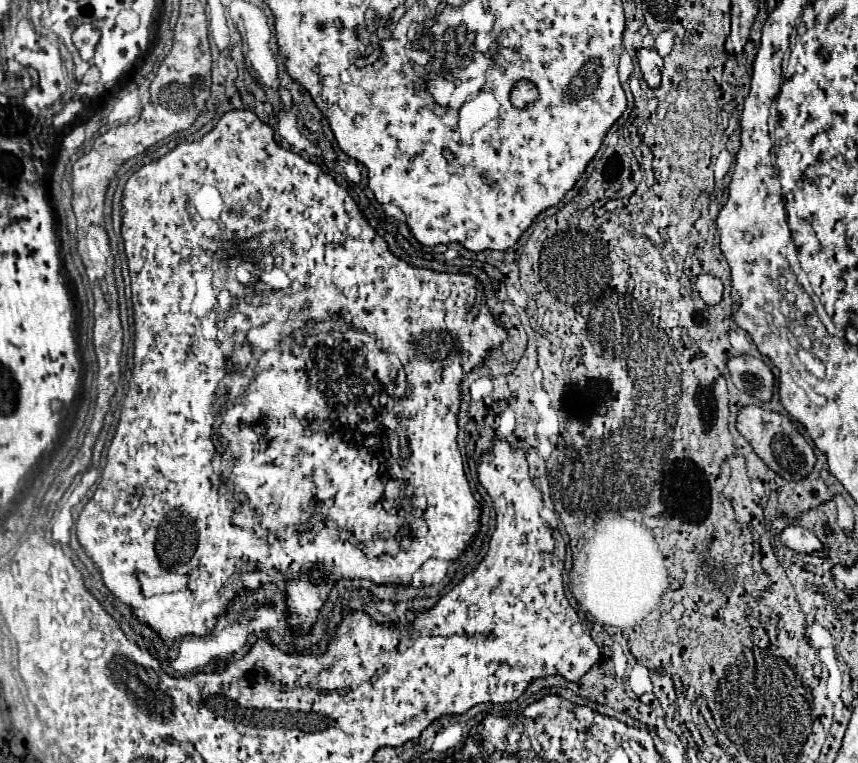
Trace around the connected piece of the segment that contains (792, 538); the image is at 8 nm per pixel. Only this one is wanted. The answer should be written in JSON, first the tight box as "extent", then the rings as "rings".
{"extent":[781,526,827,554],"rings":[[[787,526],[781,534],[781,542],[793,552],[801,552],[801,554],[815,554],[827,550],[827,546],[823,546],[823,542],[803,526]]]}

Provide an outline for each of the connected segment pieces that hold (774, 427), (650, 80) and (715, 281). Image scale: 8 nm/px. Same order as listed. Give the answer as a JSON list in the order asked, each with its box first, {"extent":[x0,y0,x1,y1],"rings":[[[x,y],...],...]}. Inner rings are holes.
[{"extent":[737,406,817,482],"rings":[[[745,406],[739,416],[737,416],[737,430],[743,434],[743,438],[753,446],[755,454],[773,470],[777,472],[781,478],[785,480],[793,480],[799,482],[803,478],[807,478],[813,472],[813,466],[817,462],[811,444],[795,430],[795,426],[791,424],[789,416],[777,414],[777,412],[769,412],[763,410],[759,406]]]},{"extent":[637,48,663,88],"rings":[[[643,48],[643,50],[639,50],[637,58],[639,58],[639,66],[641,66],[641,72],[643,72],[645,82],[647,82],[651,88],[657,88],[659,82],[661,82],[663,58],[657,54],[655,48]]]},{"extent":[697,274,723,306],"rings":[[[703,274],[697,278],[697,290],[701,294],[701,298],[705,300],[705,304],[709,306],[715,306],[721,302],[723,298],[723,282],[715,276],[709,276],[709,274]]]}]

